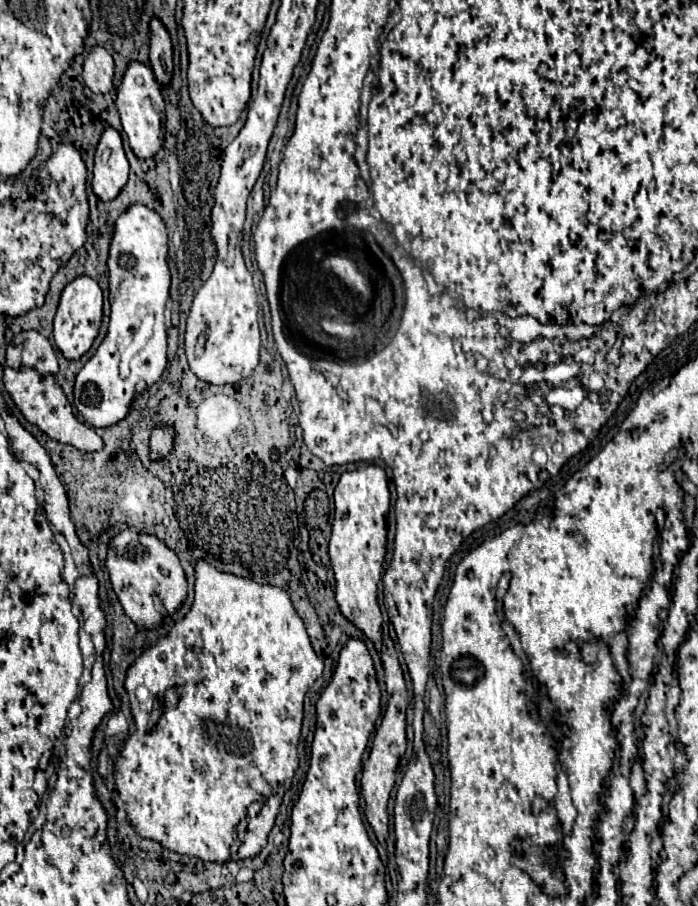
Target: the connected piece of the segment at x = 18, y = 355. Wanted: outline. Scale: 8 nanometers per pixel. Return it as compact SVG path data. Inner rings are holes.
M36 330L20 332L6 348L6 366L18 368L34 368L42 376L56 376L58 362L52 344L38 334Z

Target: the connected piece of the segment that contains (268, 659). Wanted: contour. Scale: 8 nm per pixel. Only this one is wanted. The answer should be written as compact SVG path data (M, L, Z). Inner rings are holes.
M196 560L194 574L196 574L194 602L192 602L190 610L186 612L186 616L180 622L176 622L166 636L158 638L158 642L154 646L146 648L126 672L124 688L126 688L126 694L130 698L130 712L134 718L136 734L130 734L122 742L122 748L118 752L118 756L122 760L116 760L116 764L114 764L116 766L114 780L116 780L118 794L126 804L128 822L130 822L130 826L136 828L136 832L142 838L156 840L158 844L162 844L168 850L174 850L178 854L196 856L204 862L246 860L246 858L258 856L260 850L266 846L268 832L272 830L278 808L282 804L282 796L292 782L294 770L298 768L296 744L298 744L298 736L300 736L300 728L302 728L302 702L304 702L308 688L314 684L314 680L318 676L322 676L324 660L314 652L310 638L308 638L308 632L304 628L304 622L298 616L298 612L294 610L286 590L270 586L270 584L258 584L252 578L242 578L242 576L234 576L228 572L218 572L206 560ZM138 688L146 688L148 696L138 698ZM260 798L264 798L264 806L262 806L260 814L248 822L246 834L242 838L238 838L238 832L236 832L238 822L246 816L248 806Z

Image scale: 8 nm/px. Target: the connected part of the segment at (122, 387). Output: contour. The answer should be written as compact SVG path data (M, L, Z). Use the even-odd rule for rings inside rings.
M130 204L114 224L114 236L108 252L108 280L110 280L110 324L106 338L98 346L96 354L82 366L76 374L74 384L74 406L82 414L82 418L92 426L112 426L118 424L126 414L128 406L134 398L134 386L138 380L146 380L152 386L166 368L166 326L164 326L164 306L170 298L170 270L166 262L168 254L168 238L166 226L160 214L144 204ZM152 314L156 318L156 326L152 330L146 346L132 356L130 376L120 378L118 364L120 352L132 342L138 332L142 320Z

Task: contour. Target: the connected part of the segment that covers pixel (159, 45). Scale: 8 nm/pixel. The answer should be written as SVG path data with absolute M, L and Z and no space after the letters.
M150 20L150 64L162 84L170 84L172 78L172 42L166 26L158 20Z

